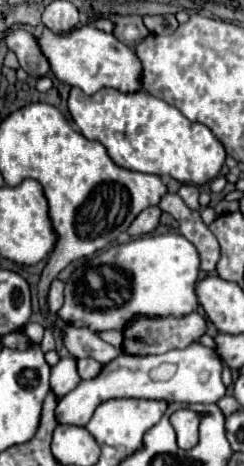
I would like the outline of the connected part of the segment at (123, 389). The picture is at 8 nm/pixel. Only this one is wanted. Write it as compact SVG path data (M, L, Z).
M189 344L181 350L169 350L165 354L133 356L121 352L113 362L105 364L97 378L81 380L69 394L61 396L57 402L57 422L85 426L93 416L95 408L109 398L147 398L165 400L181 404L213 404L225 396L225 384L221 382L221 360L213 348L203 344Z

